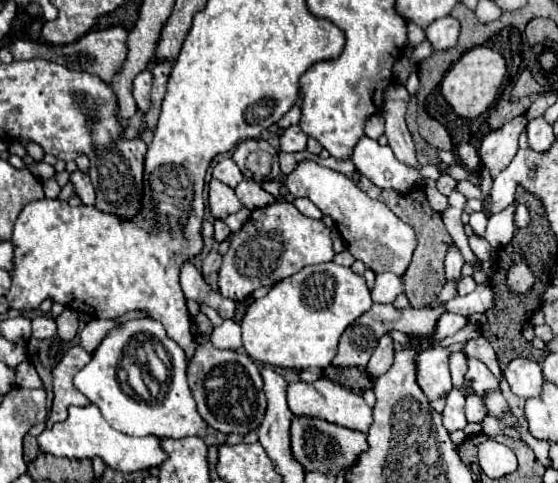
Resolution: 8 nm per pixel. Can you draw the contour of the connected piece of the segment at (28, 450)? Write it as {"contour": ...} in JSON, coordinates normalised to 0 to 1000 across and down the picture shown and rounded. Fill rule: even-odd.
{"contour":[[[70,876],[56,888],[52,888],[52,896],[45,901],[45,913],[41,913],[41,942],[45,942],[45,950],[63,950],[66,946],[66,938],[70,938],[70,921],[66,921],[66,901],[75,896],[82,884],[82,876]]]}

